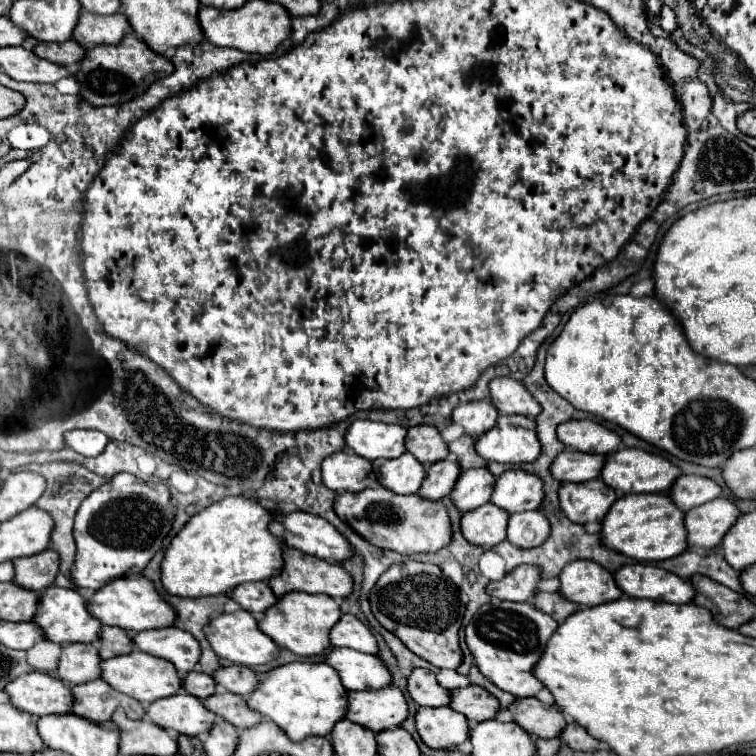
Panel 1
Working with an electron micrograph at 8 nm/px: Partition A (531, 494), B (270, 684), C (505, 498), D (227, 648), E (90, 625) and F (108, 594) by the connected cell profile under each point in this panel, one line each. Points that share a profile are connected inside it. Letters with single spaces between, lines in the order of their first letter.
A C
B
D
E
F

